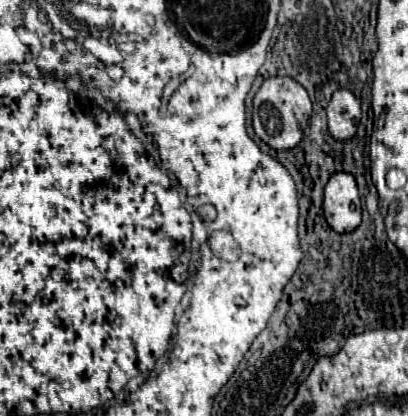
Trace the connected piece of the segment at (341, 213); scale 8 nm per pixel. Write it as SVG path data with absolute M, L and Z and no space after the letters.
M352 174L330 176L324 188L324 216L336 232L352 232L361 223L361 198Z

